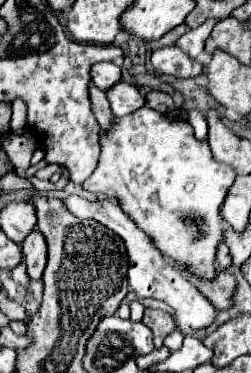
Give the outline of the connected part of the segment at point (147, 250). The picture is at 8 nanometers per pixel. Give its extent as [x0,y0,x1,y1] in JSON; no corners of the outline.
[64,194,216,332]

